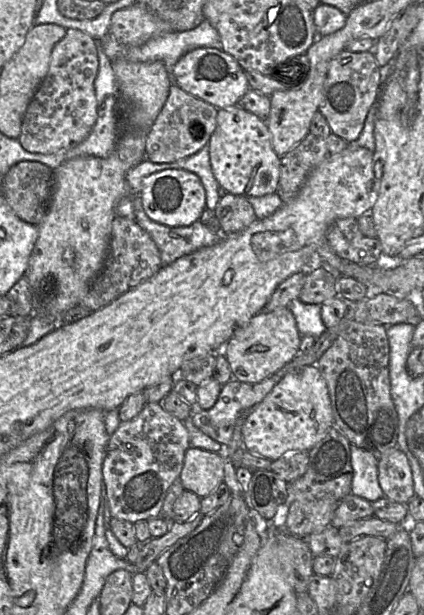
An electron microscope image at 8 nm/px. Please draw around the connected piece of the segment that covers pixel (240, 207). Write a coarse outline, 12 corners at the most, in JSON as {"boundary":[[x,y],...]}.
{"boundary":[[247,197],[220,198],[214,216],[222,235],[238,233],[257,220]]}

